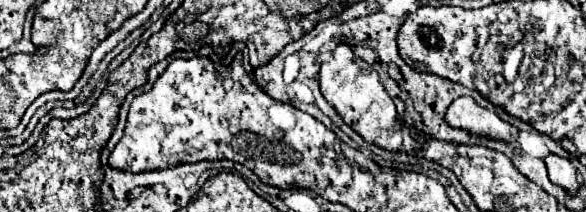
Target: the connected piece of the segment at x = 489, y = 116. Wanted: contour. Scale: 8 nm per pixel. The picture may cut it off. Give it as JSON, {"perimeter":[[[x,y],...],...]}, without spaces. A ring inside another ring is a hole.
{"perimeter":[[[473,97],[455,99],[449,105],[445,119],[451,127],[461,127],[467,129],[469,133],[485,135],[499,141],[515,141],[519,135],[519,129],[515,125],[505,123],[495,111],[479,107]]]}

